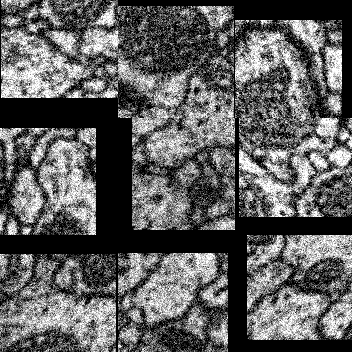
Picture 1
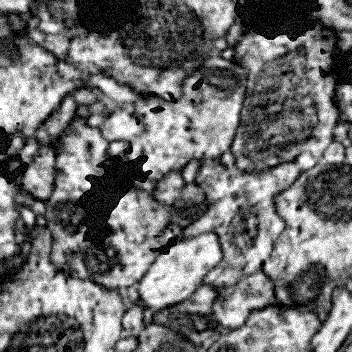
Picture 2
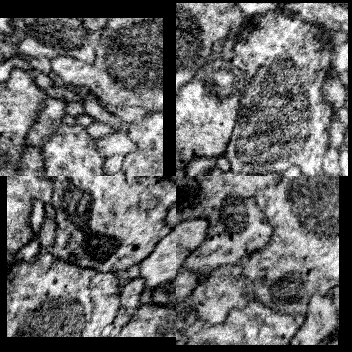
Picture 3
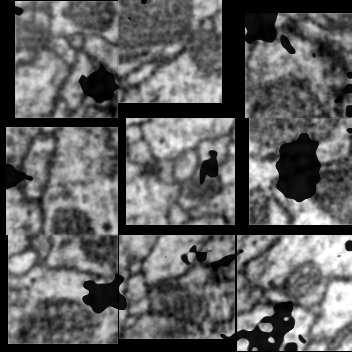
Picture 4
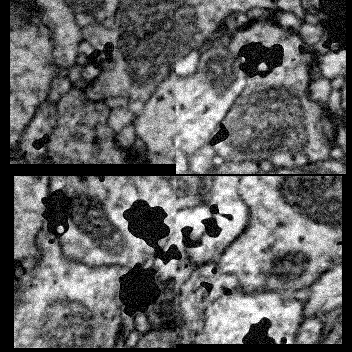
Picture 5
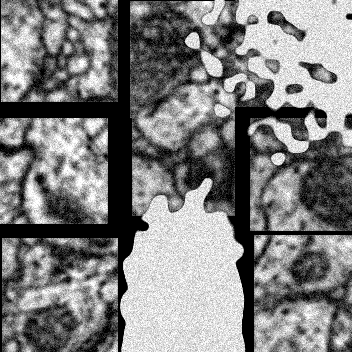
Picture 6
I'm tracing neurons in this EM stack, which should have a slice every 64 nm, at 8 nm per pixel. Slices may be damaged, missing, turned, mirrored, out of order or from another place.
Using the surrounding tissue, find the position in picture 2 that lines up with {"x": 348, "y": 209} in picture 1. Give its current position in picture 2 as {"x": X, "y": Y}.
{"x": 340, "y": 205}

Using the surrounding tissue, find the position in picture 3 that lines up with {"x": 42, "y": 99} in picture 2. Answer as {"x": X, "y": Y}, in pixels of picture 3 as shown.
{"x": 31, "y": 114}

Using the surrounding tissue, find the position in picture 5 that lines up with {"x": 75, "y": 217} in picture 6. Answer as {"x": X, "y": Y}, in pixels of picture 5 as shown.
{"x": 102, "y": 223}

